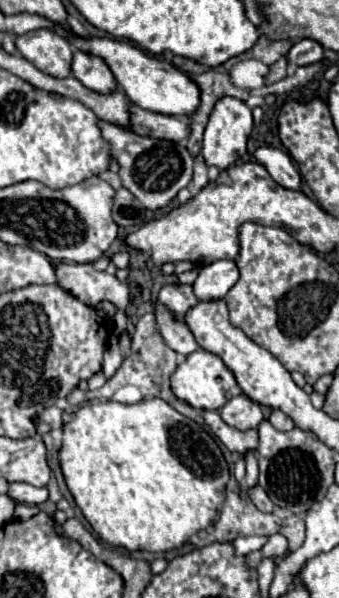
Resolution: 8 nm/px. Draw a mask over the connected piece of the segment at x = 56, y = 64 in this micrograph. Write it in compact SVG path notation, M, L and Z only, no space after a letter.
M40 28L16 36L16 48L30 64L50 76L66 78L72 72L72 44L54 30Z

